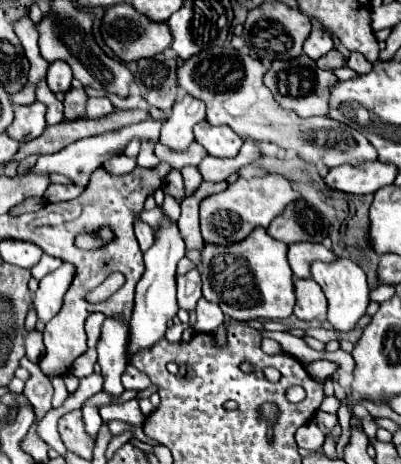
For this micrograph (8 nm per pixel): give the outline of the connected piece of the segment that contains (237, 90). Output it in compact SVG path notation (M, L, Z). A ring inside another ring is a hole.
M213 47L187 59L177 69L177 81L189 95L205 101L209 123L229 125L239 137L261 139L283 149L293 149L303 161L323 163L327 167L377 161L375 147L357 129L327 117L299 119L291 111L283 111L273 101L271 91L263 85L265 71L263 63L253 55L241 55L233 47Z

